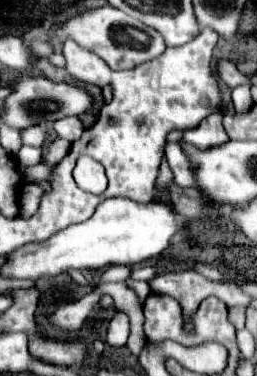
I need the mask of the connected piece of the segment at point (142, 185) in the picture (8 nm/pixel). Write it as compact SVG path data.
M202 30L198 38L186 46L166 48L166 52L150 62L138 64L132 70L114 72L102 62L94 52L84 50L74 40L66 40L64 56L66 70L86 84L96 84L100 88L110 85L114 96L110 104L102 108L102 116L94 128L84 130L82 138L76 140L70 148L70 158L82 154L92 156L106 168L108 188L104 194L88 194L80 190L54 190L58 198L44 198L40 206L50 206L54 210L54 226L50 230L62 230L70 224L88 220L96 206L112 196L126 196L136 202L154 200L156 188L154 180L164 158L166 136L172 130L190 130L196 128L206 116L222 110L222 96L218 78L212 74L212 50L218 42L218 34L212 30Z

